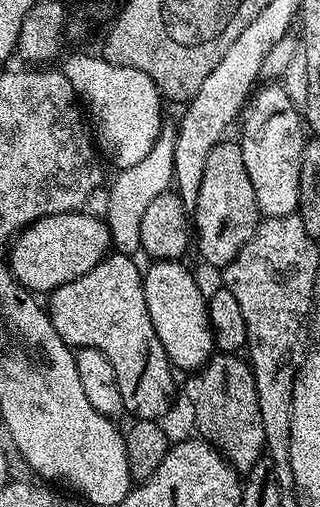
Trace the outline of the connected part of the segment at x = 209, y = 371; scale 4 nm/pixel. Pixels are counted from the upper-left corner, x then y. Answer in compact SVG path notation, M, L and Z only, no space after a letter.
M216 353L200 368L187 376L182 383L182 395L192 402L192 419L196 422L195 434L216 448L238 473L247 473L265 454L266 432L262 430L262 412L258 410L258 393L254 385L252 364L236 353Z

